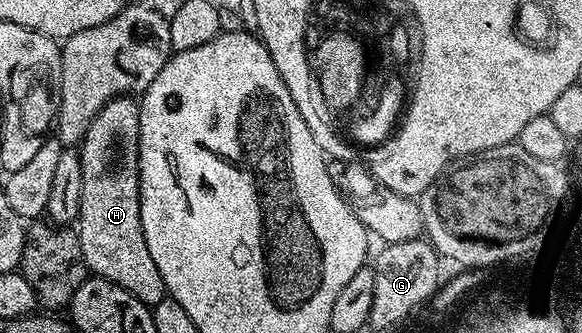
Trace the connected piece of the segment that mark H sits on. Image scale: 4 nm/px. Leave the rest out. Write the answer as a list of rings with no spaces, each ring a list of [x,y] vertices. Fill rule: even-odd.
[[[119,96],[107,102],[95,114],[95,118],[85,131],[85,139],[79,145],[81,169],[83,170],[83,194],[79,214],[75,221],[75,231],[85,259],[86,269],[94,276],[102,276],[107,282],[115,282],[115,286],[123,286],[139,302],[150,306],[166,299],[165,283],[159,275],[155,261],[151,259],[151,250],[147,250],[147,242],[143,238],[143,226],[139,214],[139,198],[137,197],[137,109],[136,99]]]

